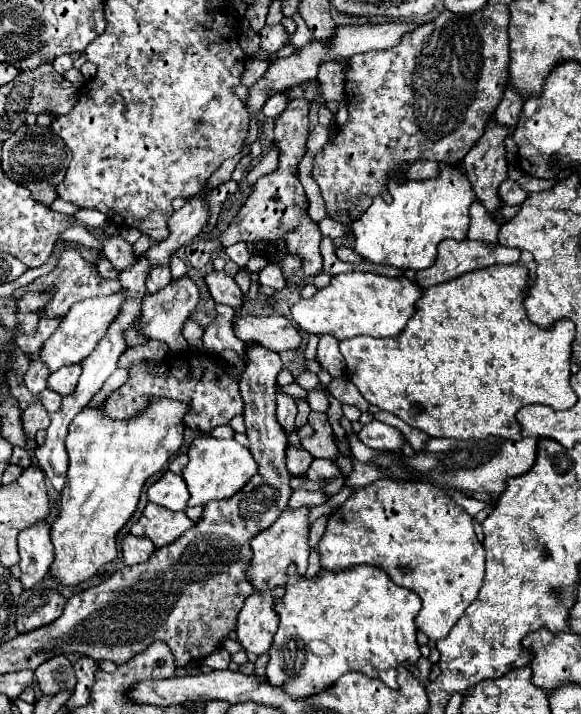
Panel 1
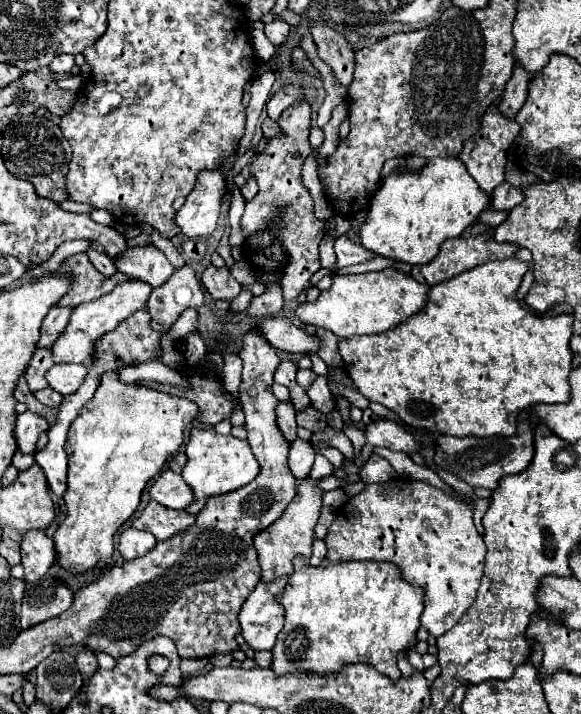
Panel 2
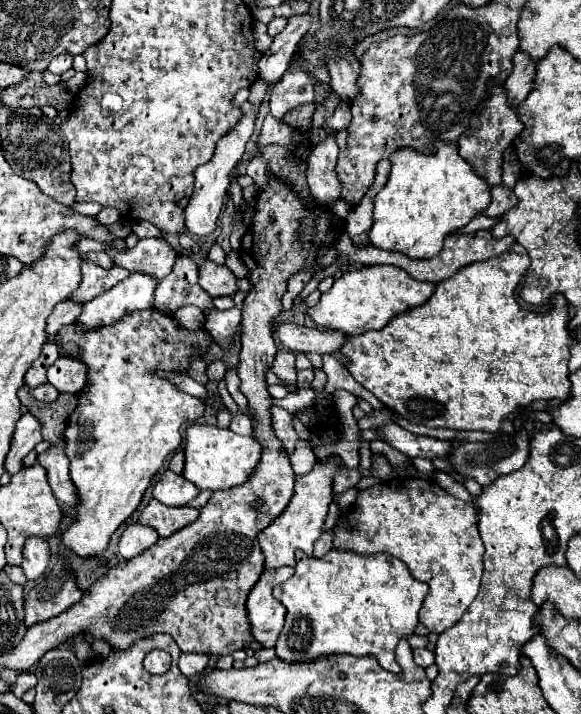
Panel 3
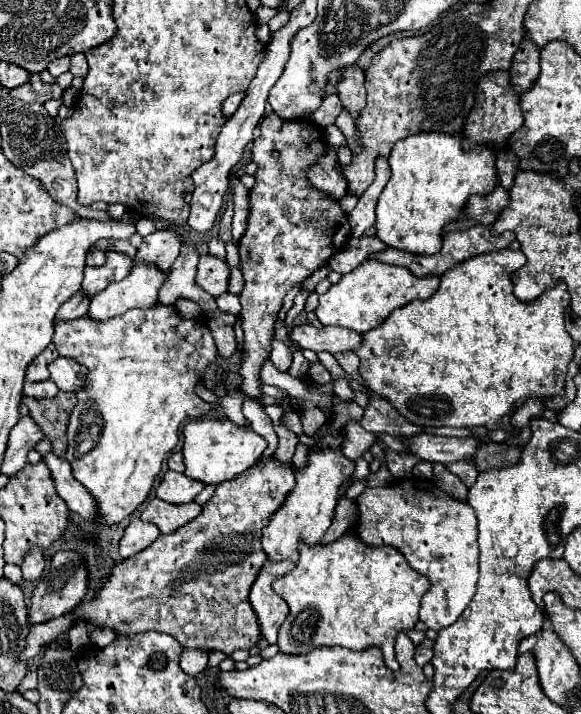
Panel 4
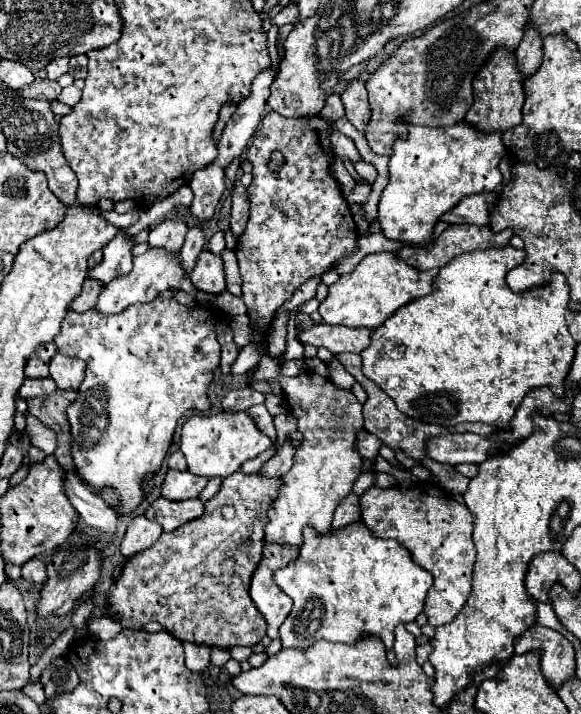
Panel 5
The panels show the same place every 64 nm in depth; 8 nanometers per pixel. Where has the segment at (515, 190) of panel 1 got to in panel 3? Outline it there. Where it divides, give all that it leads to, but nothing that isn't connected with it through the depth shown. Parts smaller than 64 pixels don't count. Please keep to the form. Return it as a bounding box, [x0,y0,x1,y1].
[484,184,518,218]

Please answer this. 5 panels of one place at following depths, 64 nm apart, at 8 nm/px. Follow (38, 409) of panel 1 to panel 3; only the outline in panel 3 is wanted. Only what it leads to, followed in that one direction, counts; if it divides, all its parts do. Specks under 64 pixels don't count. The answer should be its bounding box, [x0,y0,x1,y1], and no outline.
[6,414,42,474]

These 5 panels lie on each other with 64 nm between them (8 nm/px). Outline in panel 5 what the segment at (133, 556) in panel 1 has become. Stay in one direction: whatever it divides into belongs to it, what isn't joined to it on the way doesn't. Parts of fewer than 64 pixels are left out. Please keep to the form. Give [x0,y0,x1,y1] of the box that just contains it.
[120,516,162,556]

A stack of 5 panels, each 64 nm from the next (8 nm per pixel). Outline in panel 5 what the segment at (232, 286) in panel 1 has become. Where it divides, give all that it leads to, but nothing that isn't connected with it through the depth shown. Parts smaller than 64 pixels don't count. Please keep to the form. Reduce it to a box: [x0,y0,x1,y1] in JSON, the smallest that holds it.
[190,250,226,294]

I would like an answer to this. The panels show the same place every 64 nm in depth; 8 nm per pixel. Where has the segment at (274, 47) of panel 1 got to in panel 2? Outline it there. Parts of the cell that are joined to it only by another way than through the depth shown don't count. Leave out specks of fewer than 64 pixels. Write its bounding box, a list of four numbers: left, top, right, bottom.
[264,18,290,46]

